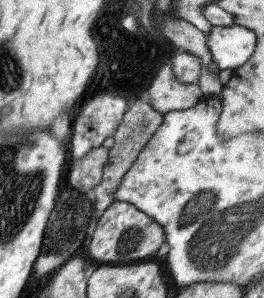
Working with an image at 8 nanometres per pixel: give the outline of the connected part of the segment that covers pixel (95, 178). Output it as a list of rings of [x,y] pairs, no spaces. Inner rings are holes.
[[[100,145],[88,152],[84,158],[75,160],[70,170],[68,170],[68,182],[76,190],[87,192],[94,190],[102,180],[102,169],[107,164],[109,150]]]

